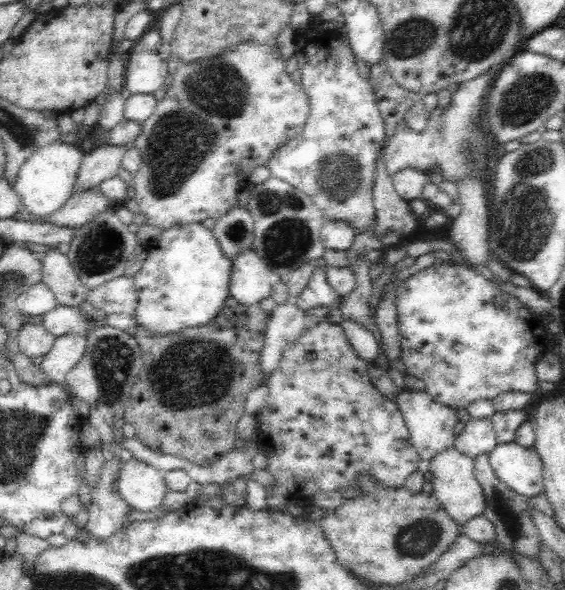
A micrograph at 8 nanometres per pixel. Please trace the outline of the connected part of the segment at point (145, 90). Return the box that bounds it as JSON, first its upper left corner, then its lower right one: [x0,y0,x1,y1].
[123,30,167,95]

